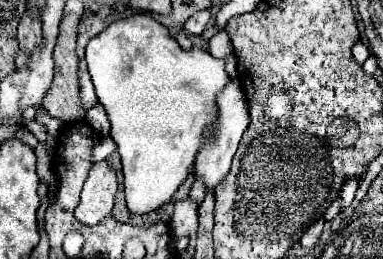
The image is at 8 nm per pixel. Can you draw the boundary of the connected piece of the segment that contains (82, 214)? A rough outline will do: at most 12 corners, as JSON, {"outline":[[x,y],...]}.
{"outline":[[94,163],[76,221],[96,225],[114,207],[116,173]]}

